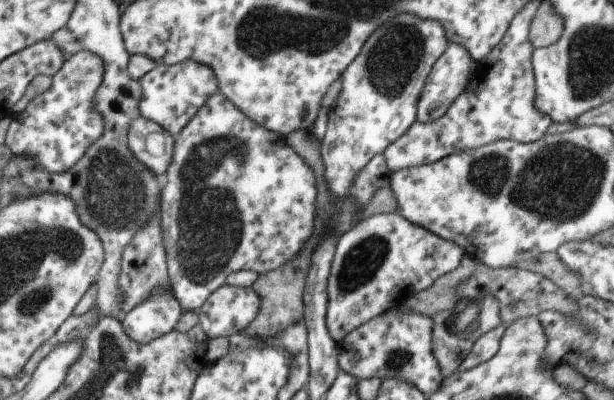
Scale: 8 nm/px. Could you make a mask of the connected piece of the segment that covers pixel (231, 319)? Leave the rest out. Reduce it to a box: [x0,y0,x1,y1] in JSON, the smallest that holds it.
[199,285,261,340]

